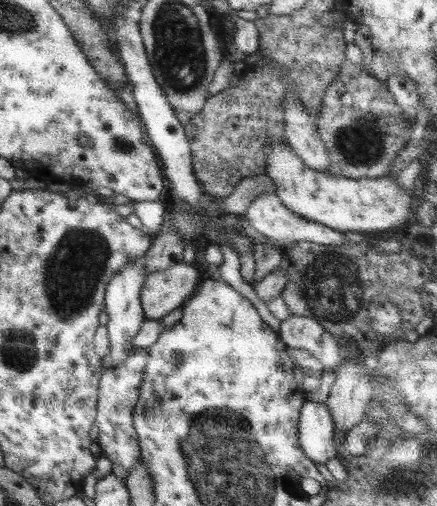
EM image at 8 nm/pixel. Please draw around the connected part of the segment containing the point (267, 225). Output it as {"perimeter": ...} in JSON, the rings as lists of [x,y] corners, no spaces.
{"perimeter":[[[261,194],[261,196],[257,196],[257,200],[254,200],[253,204],[249,206],[245,215],[245,220],[247,220],[259,234],[263,234],[263,236],[267,236],[267,238],[272,240],[272,242],[269,242],[270,244],[284,250],[299,241],[316,242],[326,245],[344,245],[345,243],[350,243],[341,235],[341,230],[332,229],[320,222],[300,217],[291,210],[287,210],[287,208],[279,202],[276,194]]]}

